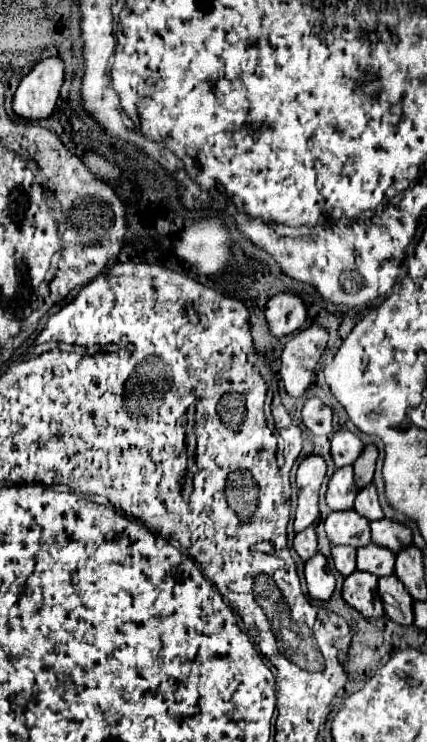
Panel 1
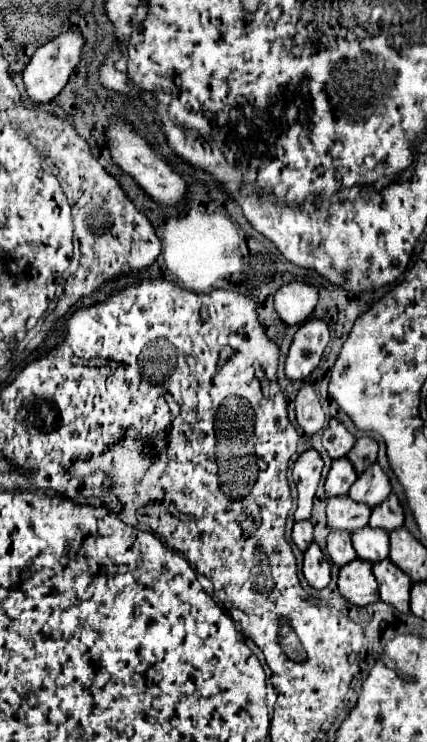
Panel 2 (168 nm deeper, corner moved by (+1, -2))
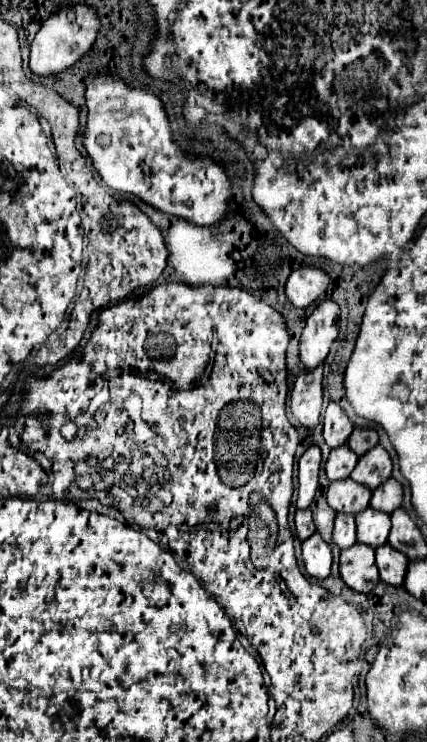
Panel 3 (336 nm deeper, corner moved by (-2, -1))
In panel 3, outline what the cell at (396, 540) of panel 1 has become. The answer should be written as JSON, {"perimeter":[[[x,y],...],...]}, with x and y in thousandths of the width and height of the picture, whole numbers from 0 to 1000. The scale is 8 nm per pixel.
{"perimeter":[[[916,643],[911,651],[897,651],[897,656],[888,656],[888,662],[874,664],[864,683],[878,686],[878,689],[897,689],[897,691],[916,694],[925,686],[939,683],[939,675],[944,675],[944,659]]]}

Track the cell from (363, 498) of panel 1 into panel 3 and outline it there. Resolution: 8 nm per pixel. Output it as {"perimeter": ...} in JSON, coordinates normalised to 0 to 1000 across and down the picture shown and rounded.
{"perimeter":[[[883,600],[869,611],[841,616],[841,624],[822,637],[827,648],[864,656],[869,662],[892,656],[911,643],[916,643],[916,619],[892,600]]]}

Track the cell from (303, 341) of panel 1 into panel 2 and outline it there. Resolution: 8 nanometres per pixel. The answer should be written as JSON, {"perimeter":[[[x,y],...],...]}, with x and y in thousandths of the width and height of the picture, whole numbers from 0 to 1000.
{"perimeter":[[[721,429],[698,447],[670,480],[670,507],[684,512],[712,512],[745,493],[754,474],[773,458],[768,434],[759,429]]]}

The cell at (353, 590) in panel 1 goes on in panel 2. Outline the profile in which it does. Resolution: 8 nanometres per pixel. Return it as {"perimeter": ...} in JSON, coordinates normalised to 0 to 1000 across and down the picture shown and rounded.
{"perimeter":[[[843,752],[796,765],[792,790],[796,790],[796,801],[834,817],[862,817],[890,806],[885,784],[871,774],[871,757]]]}

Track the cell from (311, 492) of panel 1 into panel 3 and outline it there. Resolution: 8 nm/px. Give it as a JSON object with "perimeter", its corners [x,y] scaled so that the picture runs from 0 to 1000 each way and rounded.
{"perimeter":[[[728,600],[705,616],[696,627],[696,651],[700,651],[700,670],[696,683],[719,686],[733,678],[733,670],[747,656],[747,632],[752,632],[752,605]]]}

